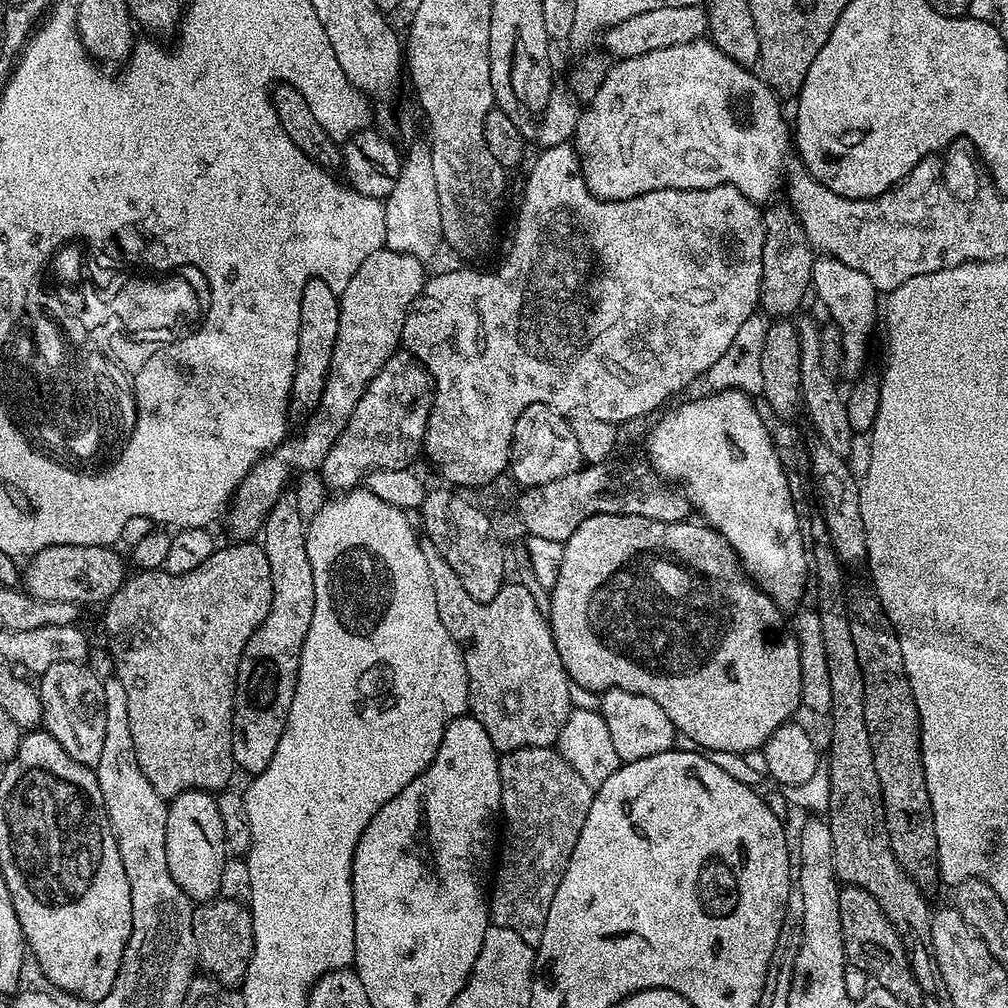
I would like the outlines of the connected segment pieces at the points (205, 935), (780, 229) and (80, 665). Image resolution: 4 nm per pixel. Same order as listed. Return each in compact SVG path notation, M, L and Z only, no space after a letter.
M217 898L200 902L193 907L192 925L199 967L218 982L229 986L240 986L252 961L254 950L254 926L252 909L247 903Z
M769 203L762 212L764 241L762 242L762 282L760 283L759 307L765 308L772 318L792 318L799 310L804 295L809 295L812 286L814 253L802 230L802 222L798 222L794 209L787 203L776 203Z
M58 662L39 673L38 691L44 715L43 731L51 734L74 762L95 769L106 738L106 694L104 680L96 677L88 666L84 662Z

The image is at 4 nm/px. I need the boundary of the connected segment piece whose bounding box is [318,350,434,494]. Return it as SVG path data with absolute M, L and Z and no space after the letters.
M397 351L382 370L374 374L362 398L358 398L358 406L354 406L346 430L342 430L334 446L330 446L324 465L318 469L319 475L324 475L325 482L343 494L357 487L376 468L411 469L416 455L419 457L424 447L433 395L434 381L425 368L407 352Z

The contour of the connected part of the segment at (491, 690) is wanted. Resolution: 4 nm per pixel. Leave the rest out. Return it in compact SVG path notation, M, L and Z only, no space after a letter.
M421 539L420 549L426 556L426 566L430 566L438 618L452 640L464 650L469 713L485 727L497 753L503 754L522 748L553 747L573 709L569 692L571 681L565 674L565 667L562 666L557 647L554 646L551 625L543 607L541 604L539 606L534 596L535 591L530 586L529 589L522 584L508 582L489 603L478 602L466 592L446 558L438 554L438 550L429 540Z

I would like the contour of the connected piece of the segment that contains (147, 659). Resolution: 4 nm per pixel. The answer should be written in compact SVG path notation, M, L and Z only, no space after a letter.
M232 542L229 548L224 546L217 547L214 554L210 554L210 558L206 558L206 562L202 562L202 566L197 566L196 569L190 570L190 574L170 574L163 570L155 572L137 571L135 574L129 575L122 587L108 599L103 605L104 611L104 632L108 635L108 652L112 655L112 660L116 663L115 679L122 682L122 687L126 689L126 706L130 710L130 734L134 738L134 754L138 758L138 766L142 766L142 774L146 774L146 782L150 782L150 786L154 786L154 790L158 790L158 794L165 798L171 798L182 794L183 792L210 792L213 794L219 793L221 790L227 789L228 784L232 780L232 772L237 771L236 763L234 762L234 750L232 749L232 705L236 702L236 675L238 674L238 666L242 654L246 650L246 642L250 642L250 638L254 634L254 630L258 630L258 626L262 626L262 622L266 618L266 614L270 610L270 602L272 601L272 583L270 582L270 562L266 558L263 547L256 542Z

